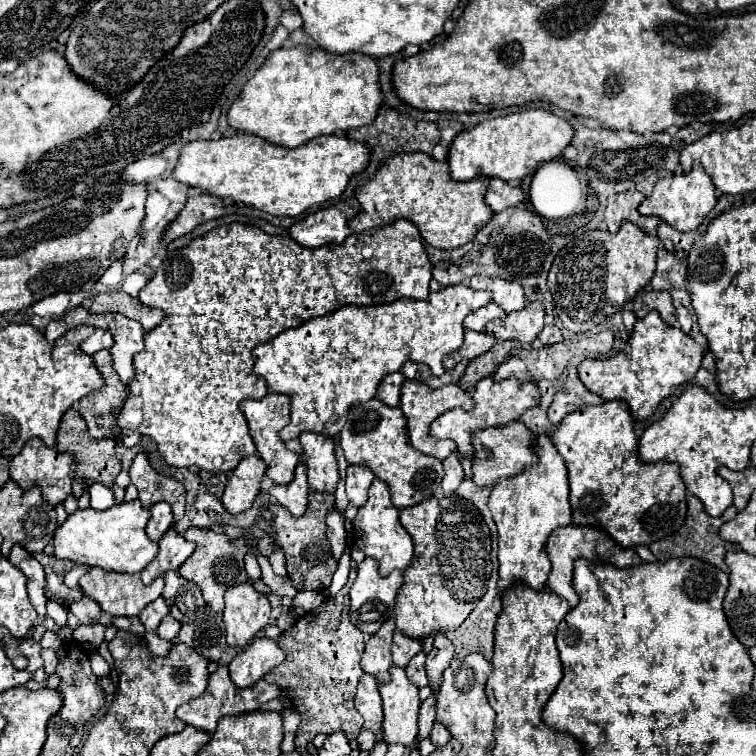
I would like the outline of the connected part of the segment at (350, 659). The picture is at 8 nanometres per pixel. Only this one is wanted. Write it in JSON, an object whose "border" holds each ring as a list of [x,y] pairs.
{"border":[[[352,562],[348,582],[336,596],[328,596],[316,610],[302,614],[278,638],[278,646],[286,652],[286,660],[264,678],[276,684],[302,716],[296,734],[296,750],[304,754],[308,742],[316,734],[344,730],[348,740],[356,740],[362,728],[362,716],[354,708],[354,696],[360,676],[364,674],[360,658],[364,652],[364,634],[350,622],[349,591],[357,577],[357,564]]]}

